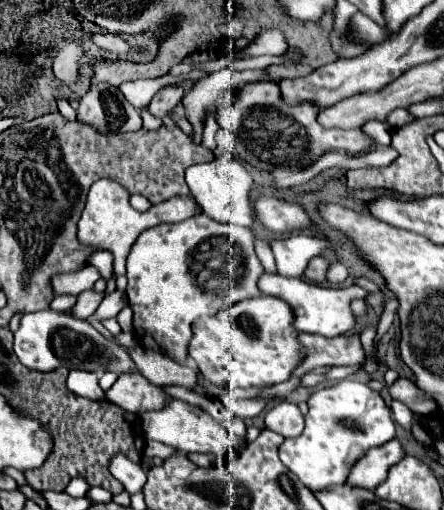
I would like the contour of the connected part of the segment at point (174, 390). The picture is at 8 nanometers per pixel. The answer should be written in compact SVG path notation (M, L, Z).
M165 386L163 390L165 390L165 394L169 394L169 398L185 400L185 402L189 402L189 404L193 404L193 406L197 406L197 408L209 412L209 414L211 414L213 418L217 418L223 426L227 426L227 422L235 418L235 416L233 416L233 414L223 406L221 400L207 398L207 396L199 394L199 392L187 390L187 388L183 388L183 386Z

